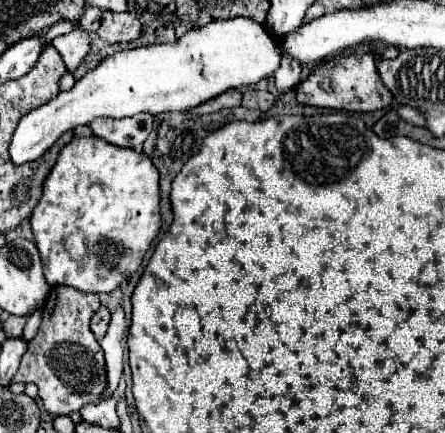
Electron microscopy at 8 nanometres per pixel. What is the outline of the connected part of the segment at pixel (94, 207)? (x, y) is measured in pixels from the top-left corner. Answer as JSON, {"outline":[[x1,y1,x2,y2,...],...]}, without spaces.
{"outline":[[97,136,71,140,45,178,39,204,31,212,31,232,41,254,43,272,51,286,65,284,81,292,111,292,125,282,143,262,161,228,159,172,143,152,119,148]]}

